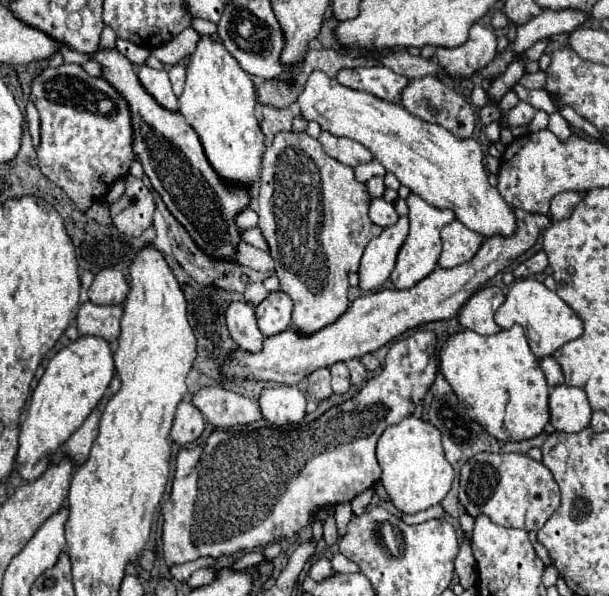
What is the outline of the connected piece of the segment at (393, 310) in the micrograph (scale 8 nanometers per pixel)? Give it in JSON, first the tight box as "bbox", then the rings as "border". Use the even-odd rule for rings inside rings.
{"bbox":[219,209,551,385],"border":[[[523,209],[515,211],[517,215],[517,231],[511,237],[493,235],[483,241],[477,255],[453,269],[441,269],[437,267],[431,275],[427,275],[423,281],[409,289],[379,289],[377,293],[369,293],[363,297],[357,297],[349,309],[331,325],[325,329],[319,329],[317,333],[303,335],[297,333],[297,329],[285,329],[277,335],[263,339],[263,349],[259,353],[249,351],[233,351],[229,357],[225,357],[223,365],[219,367],[221,373],[227,379],[241,377],[247,381],[275,381],[283,385],[297,385],[301,379],[305,379],[309,373],[331,367],[337,361],[349,361],[355,357],[363,357],[365,353],[373,353],[391,339],[399,337],[401,333],[419,327],[423,323],[451,319],[459,313],[463,303],[491,277],[495,277],[501,269],[505,269],[511,261],[515,261],[521,253],[525,253],[533,243],[537,241],[539,233],[551,223],[549,217],[539,213],[529,213]]]}

